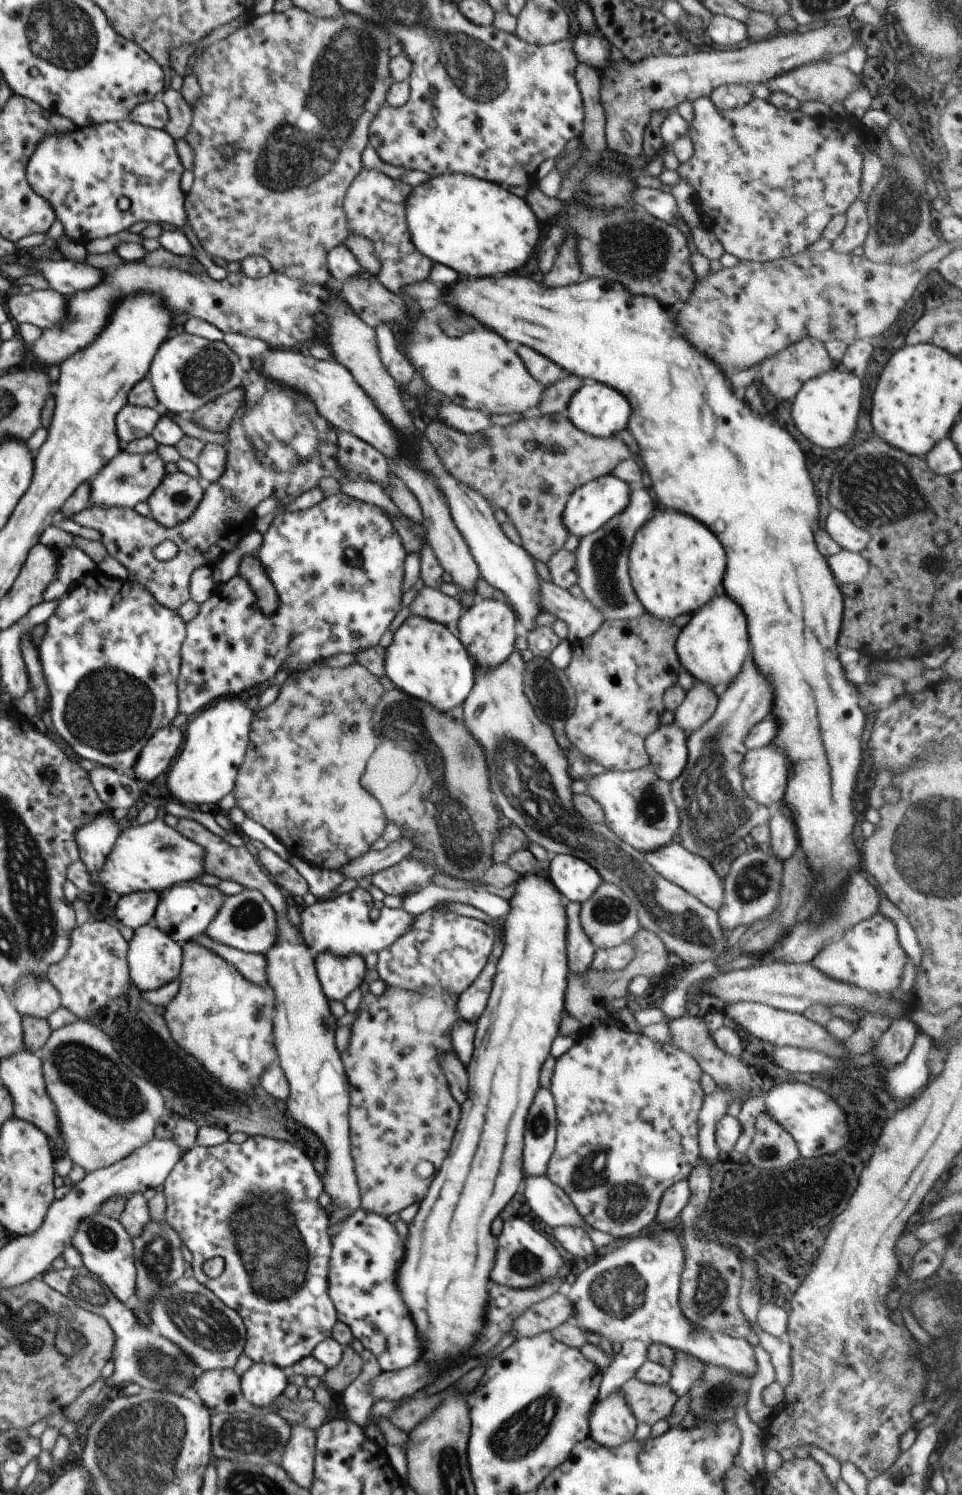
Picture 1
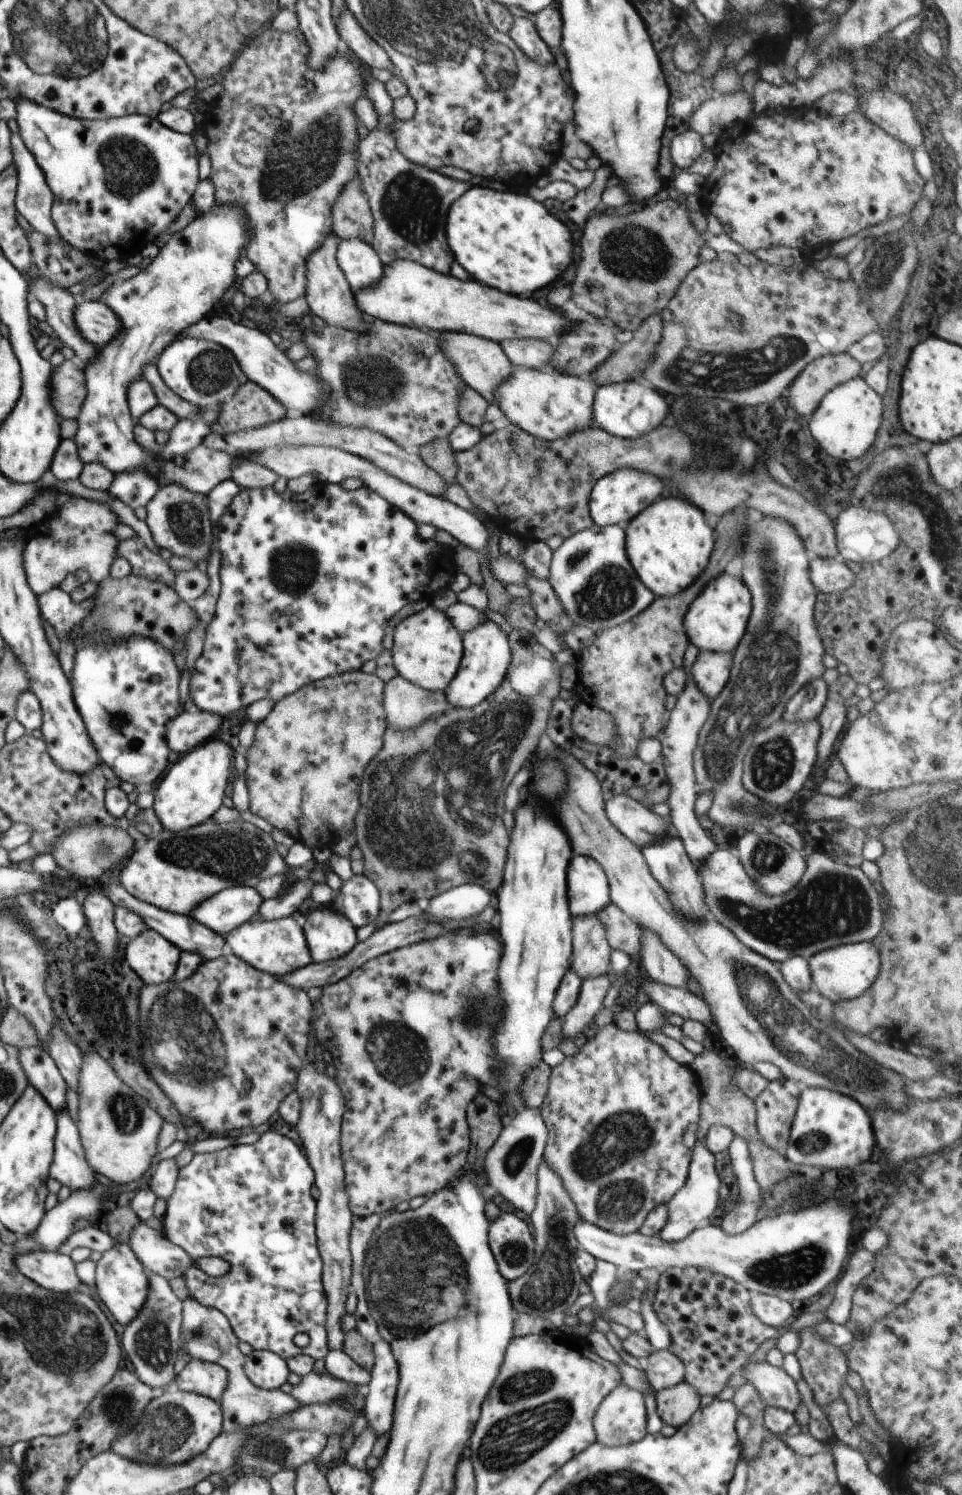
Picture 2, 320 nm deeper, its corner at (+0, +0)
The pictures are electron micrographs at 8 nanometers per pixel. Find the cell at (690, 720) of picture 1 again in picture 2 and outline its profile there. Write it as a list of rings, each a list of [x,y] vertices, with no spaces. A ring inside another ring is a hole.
[[[700,651],[690,668],[698,688],[713,701],[727,685],[731,675],[733,653]]]

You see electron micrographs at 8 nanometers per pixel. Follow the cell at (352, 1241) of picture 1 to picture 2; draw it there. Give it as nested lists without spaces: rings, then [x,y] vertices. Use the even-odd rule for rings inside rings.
[[[384,1339],[373,1345],[373,1353],[375,1361],[361,1414],[378,1438],[391,1432],[399,1372],[391,1346]]]

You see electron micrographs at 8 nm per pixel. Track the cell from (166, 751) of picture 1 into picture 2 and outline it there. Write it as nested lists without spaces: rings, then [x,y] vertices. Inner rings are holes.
[[[196,710],[179,714],[167,724],[166,742],[169,749],[185,755],[193,748],[200,747],[225,730],[220,724],[226,724],[219,714]]]

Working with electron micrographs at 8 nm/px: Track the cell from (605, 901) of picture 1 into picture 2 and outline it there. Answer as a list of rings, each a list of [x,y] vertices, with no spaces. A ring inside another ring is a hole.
[[[598,914],[574,918],[572,934],[574,952],[570,968],[582,981],[608,974],[611,948]]]

